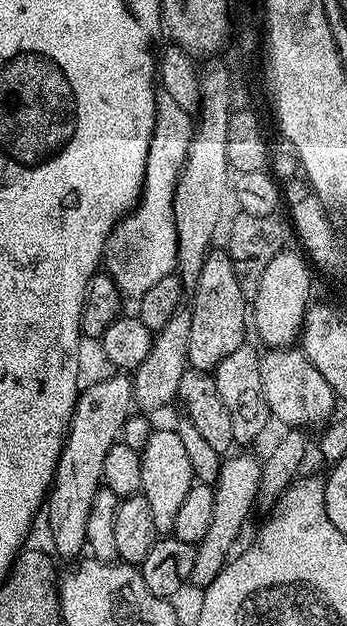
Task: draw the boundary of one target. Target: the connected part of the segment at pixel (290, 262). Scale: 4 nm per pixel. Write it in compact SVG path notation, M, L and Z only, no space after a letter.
M284 251L276 255L273 263L265 267L265 275L261 275L261 287L257 287L257 295L253 299L253 333L264 341L267 349L286 349L294 346L301 337L303 317L312 300L312 270L308 262L296 253Z

